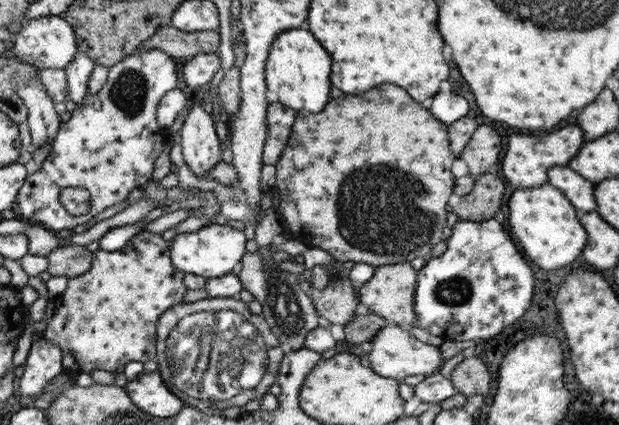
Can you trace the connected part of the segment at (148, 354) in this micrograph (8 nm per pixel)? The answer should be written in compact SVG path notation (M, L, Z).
M143 232L133 235L117 251L91 253L91 265L83 275L68 278L65 291L51 302L53 315L46 320L43 338L55 343L63 357L71 357L75 368L72 372L87 373L92 369L101 369L109 373L121 373L129 361L155 360L155 321L169 307L183 303L187 288L183 284L182 271L175 269L169 259L169 240L161 238L155 232Z

